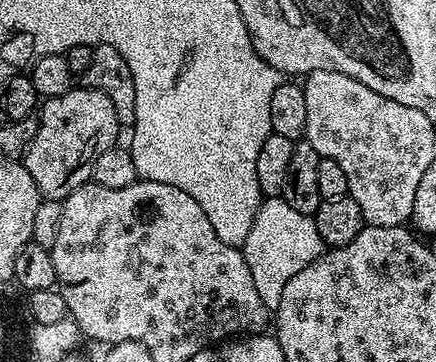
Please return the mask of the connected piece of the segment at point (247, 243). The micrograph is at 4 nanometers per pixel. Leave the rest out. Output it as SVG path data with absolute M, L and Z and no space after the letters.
M279 196L258 203L256 220L252 220L252 228L248 228L248 240L244 240L240 249L248 264L248 272L252 272L252 281L256 283L260 300L264 300L267 310L274 312L280 304L280 295L284 293L284 284L288 284L296 272L308 268L308 264L323 254L324 243L320 232L316 232L313 217L296 212L292 204Z

